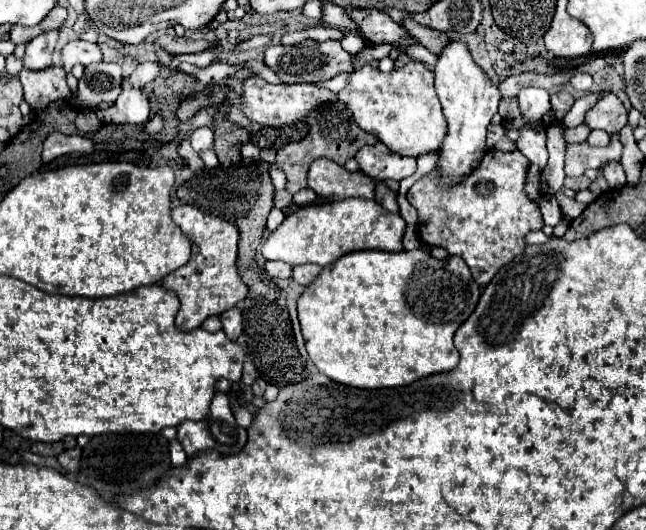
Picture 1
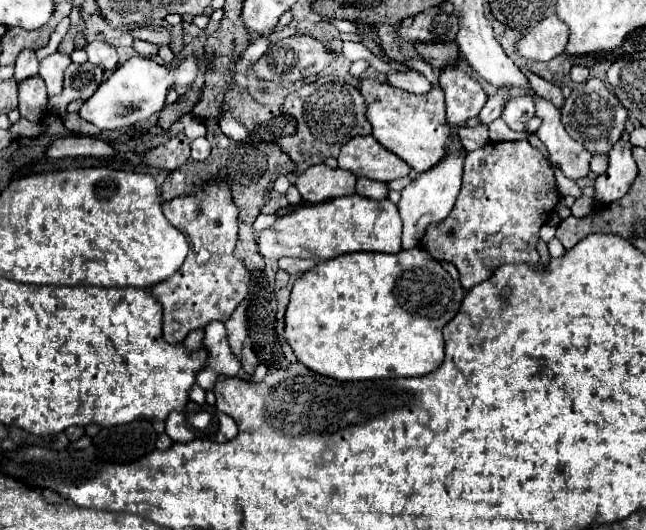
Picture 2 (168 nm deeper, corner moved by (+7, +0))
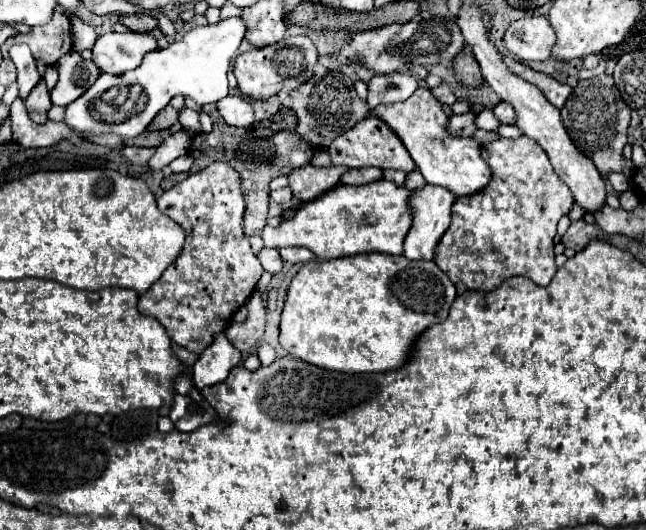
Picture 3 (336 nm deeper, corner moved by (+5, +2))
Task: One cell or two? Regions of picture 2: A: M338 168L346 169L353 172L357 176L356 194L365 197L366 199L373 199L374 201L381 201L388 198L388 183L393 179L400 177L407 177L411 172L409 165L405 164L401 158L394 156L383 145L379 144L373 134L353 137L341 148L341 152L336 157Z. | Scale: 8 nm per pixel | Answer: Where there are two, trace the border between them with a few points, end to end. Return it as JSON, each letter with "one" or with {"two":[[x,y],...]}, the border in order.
{"A":{"two":[[358,178],[364,176],[374,180],[381,180],[386,184]]}}

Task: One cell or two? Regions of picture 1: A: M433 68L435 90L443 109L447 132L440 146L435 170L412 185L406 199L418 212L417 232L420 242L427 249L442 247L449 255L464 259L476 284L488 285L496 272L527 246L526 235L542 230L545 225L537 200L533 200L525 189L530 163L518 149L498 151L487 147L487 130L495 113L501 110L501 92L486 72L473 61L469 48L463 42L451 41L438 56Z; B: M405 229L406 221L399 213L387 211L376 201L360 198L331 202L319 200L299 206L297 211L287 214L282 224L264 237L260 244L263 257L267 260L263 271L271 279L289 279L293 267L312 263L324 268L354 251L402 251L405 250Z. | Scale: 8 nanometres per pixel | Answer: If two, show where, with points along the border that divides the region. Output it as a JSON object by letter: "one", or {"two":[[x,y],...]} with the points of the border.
{"A":{"two":[[489,149],[464,180],[458,184],[450,187],[442,186],[436,179],[435,170]]},"B":{"two":[[267,261],[282,260],[287,262],[292,268]]}}

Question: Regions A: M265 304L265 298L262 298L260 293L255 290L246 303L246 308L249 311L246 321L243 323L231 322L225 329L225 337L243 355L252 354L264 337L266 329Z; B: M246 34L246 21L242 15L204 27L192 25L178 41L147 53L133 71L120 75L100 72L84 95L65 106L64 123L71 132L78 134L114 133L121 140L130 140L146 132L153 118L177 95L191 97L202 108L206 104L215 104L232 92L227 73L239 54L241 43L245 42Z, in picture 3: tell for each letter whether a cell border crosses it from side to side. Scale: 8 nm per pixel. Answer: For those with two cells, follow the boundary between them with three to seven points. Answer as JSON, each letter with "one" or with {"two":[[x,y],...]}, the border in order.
{"A":"one","B":"one"}

